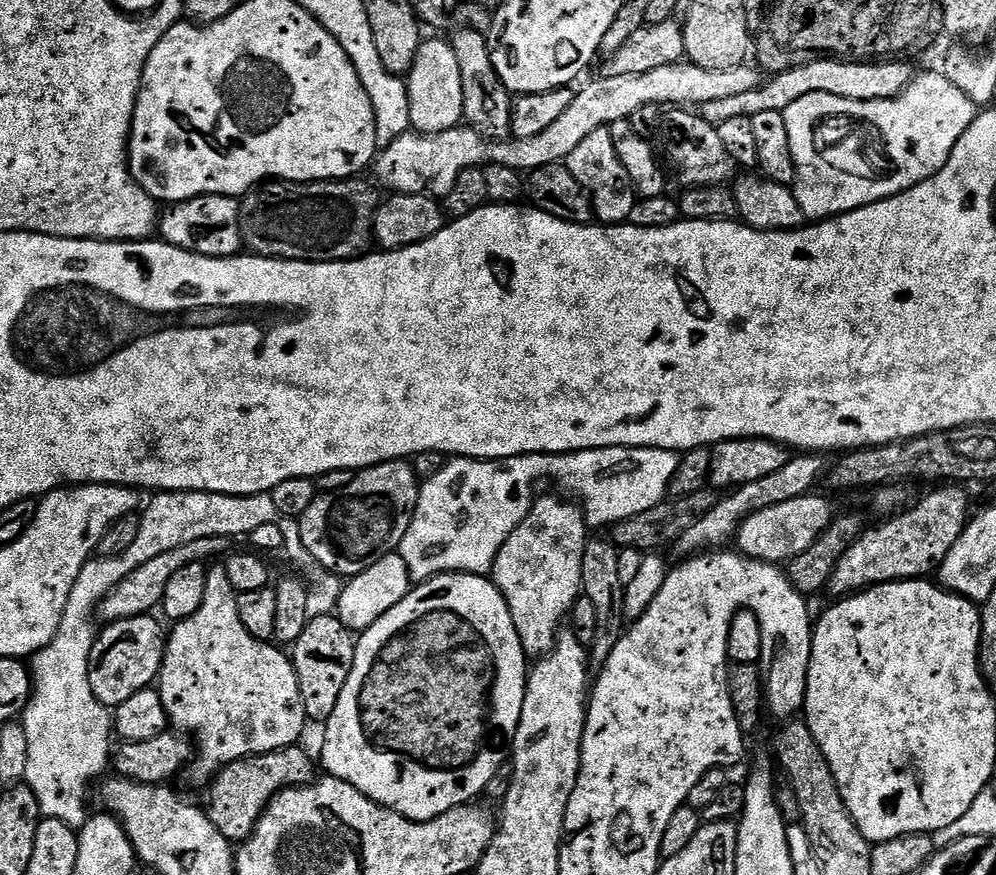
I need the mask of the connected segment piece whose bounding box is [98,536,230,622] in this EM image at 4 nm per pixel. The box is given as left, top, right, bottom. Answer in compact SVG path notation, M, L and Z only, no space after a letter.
M207 536L198 538L194 542L186 542L174 550L158 555L158 558L151 558L150 562L140 566L130 573L124 580L119 581L106 594L104 600L98 607L98 616L104 622L130 619L135 616L142 616L151 613L152 607L159 605L164 597L164 593L173 587L172 579L179 574L183 568L188 568L191 564L196 564L199 560L208 560L211 556L216 556L219 552L224 552L230 544L229 537Z

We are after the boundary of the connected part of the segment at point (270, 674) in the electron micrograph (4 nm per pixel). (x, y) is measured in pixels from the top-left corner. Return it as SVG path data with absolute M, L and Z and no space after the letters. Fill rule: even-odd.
M252 554L232 561L228 572L224 568L210 569L202 585L204 597L200 608L193 616L179 621L167 637L159 672L164 678L158 686L164 690L161 700L167 700L164 705L167 719L173 725L176 723L181 733L190 734L194 741L194 755L186 773L196 784L207 785L221 768L227 768L238 760L291 748L304 732L306 717L294 664L285 653L283 656L279 652L279 647L248 633L239 614L238 592L259 591L266 588L269 582L265 564Z

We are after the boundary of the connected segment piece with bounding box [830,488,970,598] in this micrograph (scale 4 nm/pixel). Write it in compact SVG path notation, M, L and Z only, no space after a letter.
M940 488L914 504L851 541L831 574L833 597L847 598L873 584L924 578L939 569L970 523L968 496L960 488Z

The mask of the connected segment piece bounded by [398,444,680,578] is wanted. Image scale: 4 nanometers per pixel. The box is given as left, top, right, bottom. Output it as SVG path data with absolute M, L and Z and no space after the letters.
M651 444L648 448L606 447L568 453L540 453L511 456L505 460L452 458L441 472L434 473L426 484L419 485L412 521L398 552L404 556L411 575L416 578L431 578L441 572L472 572L483 576L493 571L493 564L503 544L531 511L534 503L532 484L539 480L553 480L564 492L592 496L592 508L585 509L586 522L592 528L607 527L663 503L679 461L679 453L666 450L662 444Z

